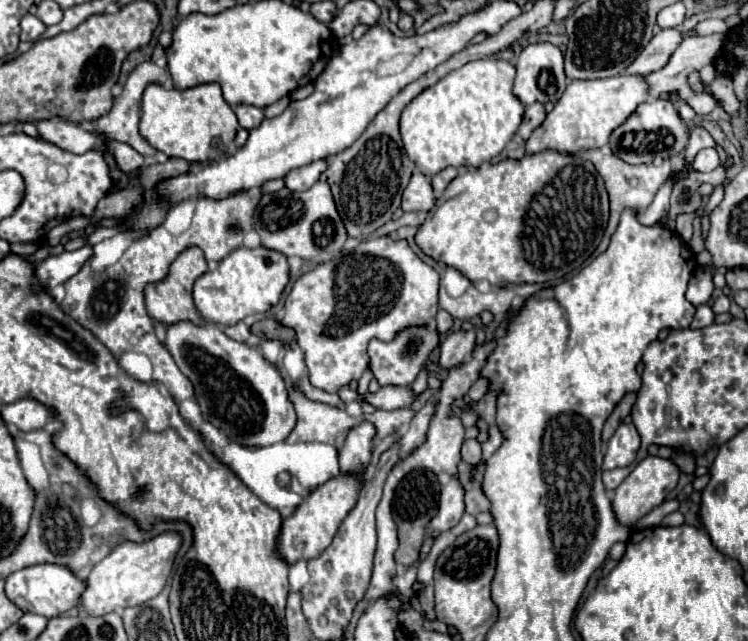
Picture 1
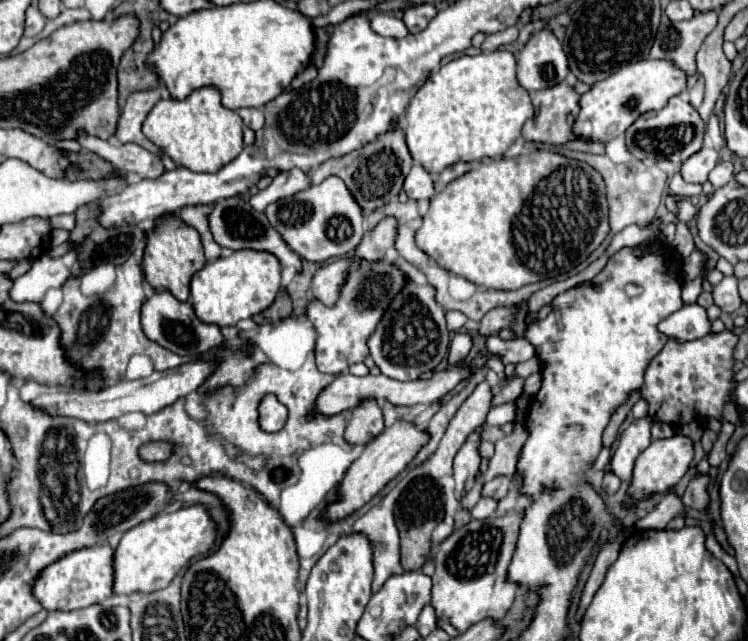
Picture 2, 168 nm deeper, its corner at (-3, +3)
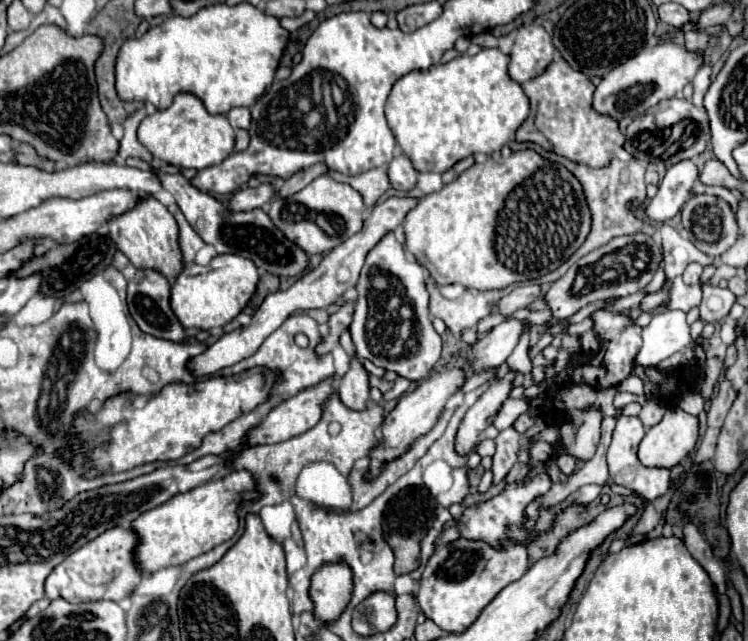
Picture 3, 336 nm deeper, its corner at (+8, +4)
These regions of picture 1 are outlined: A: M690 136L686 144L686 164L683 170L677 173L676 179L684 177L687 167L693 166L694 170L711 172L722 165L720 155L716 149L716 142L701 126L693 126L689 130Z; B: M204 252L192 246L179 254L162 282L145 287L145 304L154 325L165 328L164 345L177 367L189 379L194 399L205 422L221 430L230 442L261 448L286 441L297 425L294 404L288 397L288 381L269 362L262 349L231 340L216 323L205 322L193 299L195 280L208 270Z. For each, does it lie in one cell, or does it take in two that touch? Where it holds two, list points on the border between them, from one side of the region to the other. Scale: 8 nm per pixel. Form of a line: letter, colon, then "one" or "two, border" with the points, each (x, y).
A: two, border (715, 147), (703, 147), (693, 157), (692, 164)
B: two, border (203, 320), (198, 325), (191, 321), (178, 321), (165, 328)

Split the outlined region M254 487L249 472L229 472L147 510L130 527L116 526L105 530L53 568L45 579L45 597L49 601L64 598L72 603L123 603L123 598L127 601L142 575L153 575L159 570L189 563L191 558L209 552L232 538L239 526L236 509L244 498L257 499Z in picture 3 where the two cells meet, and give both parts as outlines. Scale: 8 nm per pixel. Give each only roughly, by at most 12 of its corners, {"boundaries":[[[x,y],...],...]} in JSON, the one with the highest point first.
{"boundaries":[[[249,472],[213,478],[140,514],[142,575],[232,538]],[[130,527],[105,530],[45,579],[49,601],[123,603],[142,579]]]}

